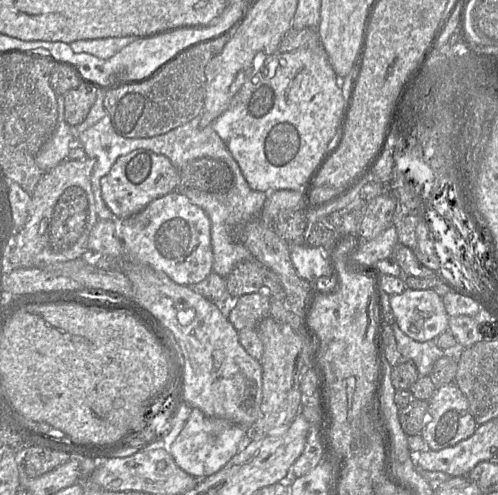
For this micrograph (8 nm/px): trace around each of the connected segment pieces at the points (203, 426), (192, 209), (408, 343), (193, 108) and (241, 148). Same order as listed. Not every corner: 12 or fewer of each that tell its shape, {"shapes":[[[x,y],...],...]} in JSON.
{"shapes":[[[192,408],[169,448],[203,479],[248,440],[248,430]],[[178,190],[118,221],[126,255],[190,286],[211,221]],[[390,325],[400,354],[428,376],[443,350]],[[233,30],[191,46],[151,79],[105,88],[125,138],[197,117],[205,68]],[[323,46],[274,53],[212,128],[251,189],[313,183],[349,109]]]}

